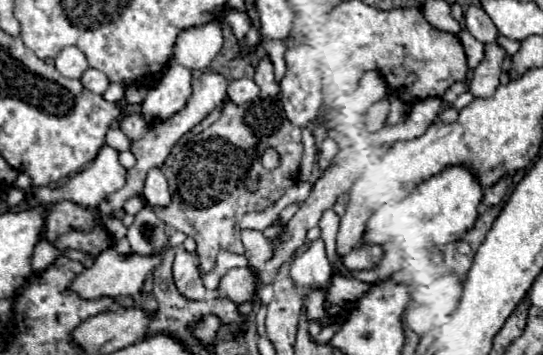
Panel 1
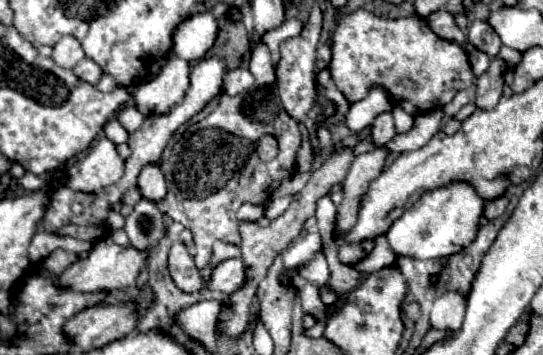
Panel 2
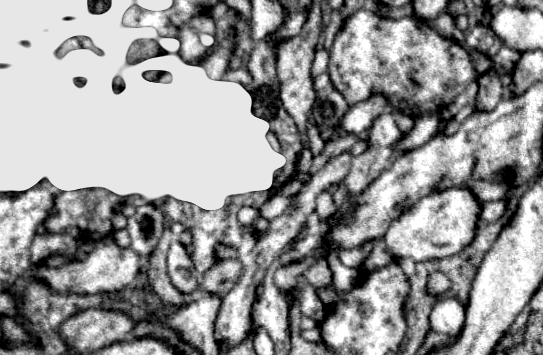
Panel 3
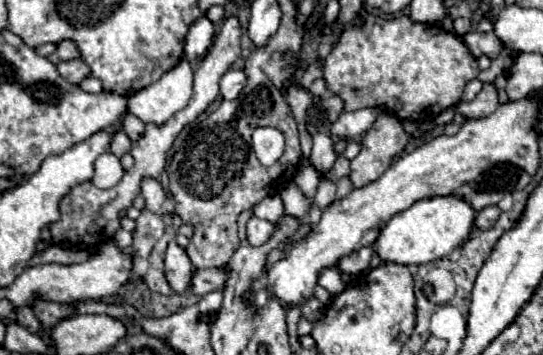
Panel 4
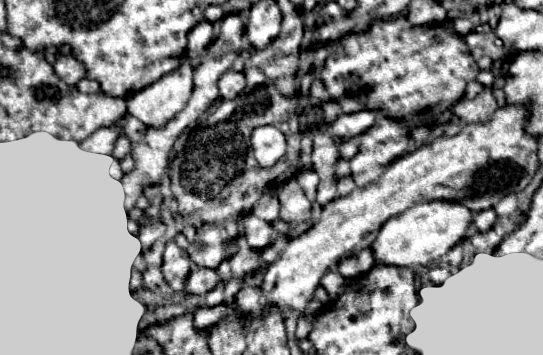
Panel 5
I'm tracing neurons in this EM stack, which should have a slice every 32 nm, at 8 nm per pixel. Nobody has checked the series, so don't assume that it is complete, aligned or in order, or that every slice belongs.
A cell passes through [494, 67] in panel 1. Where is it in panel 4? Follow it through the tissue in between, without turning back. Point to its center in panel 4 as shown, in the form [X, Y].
[485, 104]

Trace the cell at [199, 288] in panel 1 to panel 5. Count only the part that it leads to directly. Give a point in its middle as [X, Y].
[176, 265]

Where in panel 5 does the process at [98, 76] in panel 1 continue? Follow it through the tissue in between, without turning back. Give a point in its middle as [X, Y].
[71, 71]

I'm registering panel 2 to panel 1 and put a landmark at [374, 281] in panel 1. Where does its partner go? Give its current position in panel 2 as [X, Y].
[370, 271]

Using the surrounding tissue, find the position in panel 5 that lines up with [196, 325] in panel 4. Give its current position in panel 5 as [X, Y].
[196, 325]

